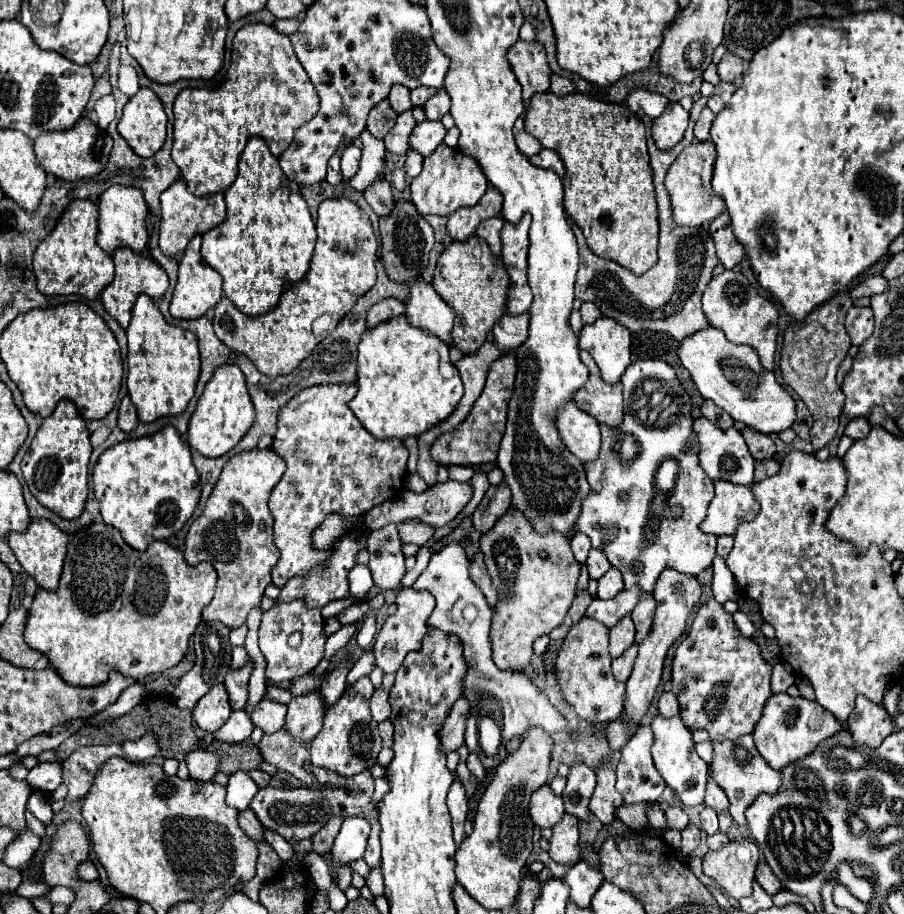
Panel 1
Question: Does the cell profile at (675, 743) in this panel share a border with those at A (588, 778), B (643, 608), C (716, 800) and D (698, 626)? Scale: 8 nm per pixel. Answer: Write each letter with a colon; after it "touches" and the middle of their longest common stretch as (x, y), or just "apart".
A: apart
B: apart
C: touches (705, 786)
D: touches (684, 724)

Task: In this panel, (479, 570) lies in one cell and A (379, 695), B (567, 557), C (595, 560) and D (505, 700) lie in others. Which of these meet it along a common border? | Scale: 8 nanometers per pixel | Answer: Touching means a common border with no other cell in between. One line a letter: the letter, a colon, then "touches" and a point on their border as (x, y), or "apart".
A: apart
B: touches (490, 577)
C: apart
D: touches (478, 586)

